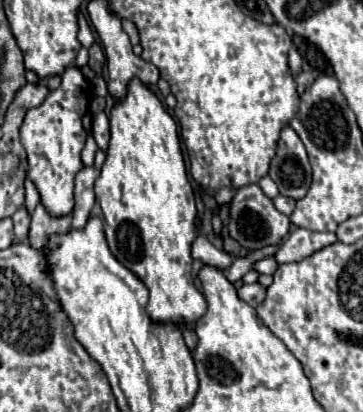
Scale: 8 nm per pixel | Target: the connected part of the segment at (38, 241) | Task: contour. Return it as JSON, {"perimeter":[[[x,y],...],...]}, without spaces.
{"perimeter":[[[40,203],[32,215],[32,223],[30,223],[30,233],[28,233],[28,243],[38,249],[38,251],[46,251],[48,247],[48,239],[50,235],[62,235],[72,231],[70,225],[70,215],[64,217],[50,217],[48,211],[44,209],[44,205]]]}

